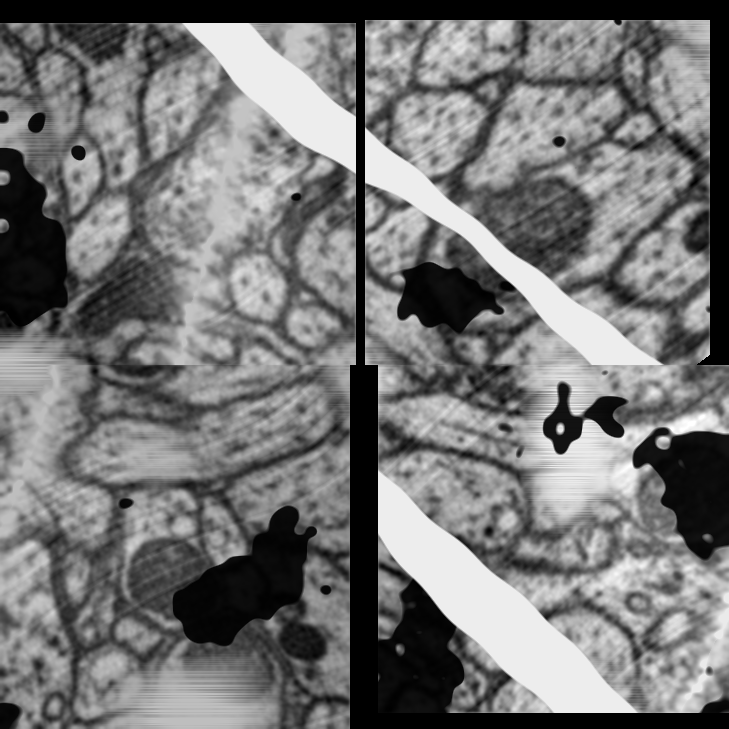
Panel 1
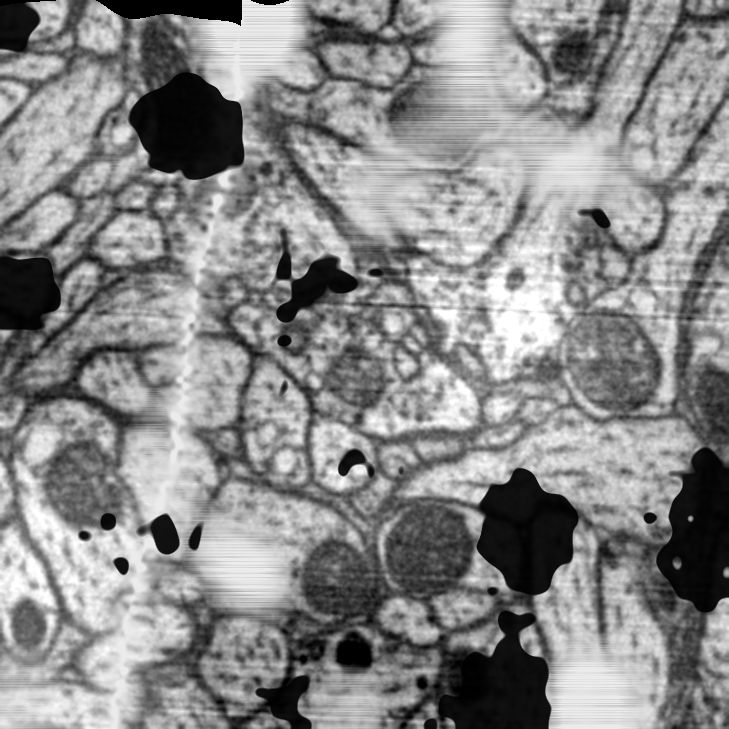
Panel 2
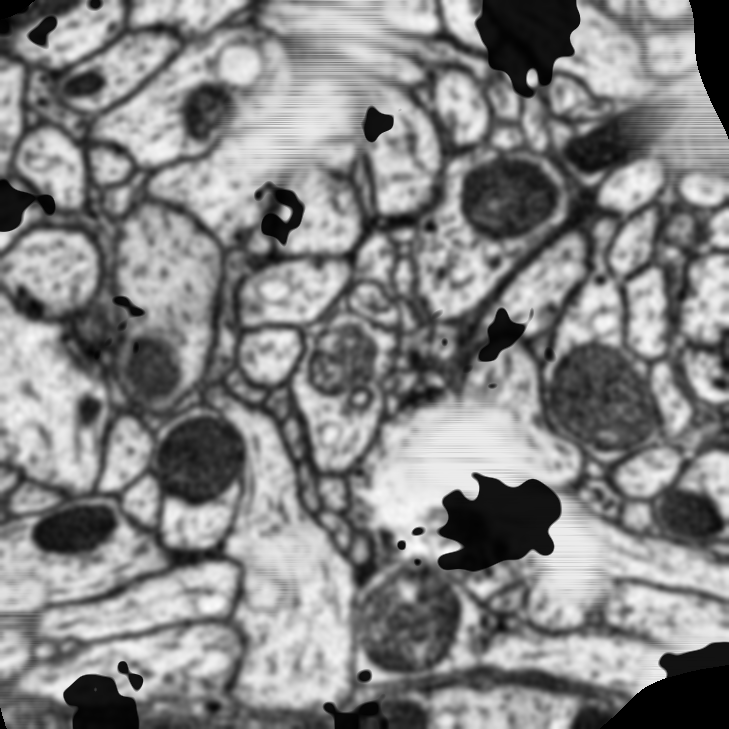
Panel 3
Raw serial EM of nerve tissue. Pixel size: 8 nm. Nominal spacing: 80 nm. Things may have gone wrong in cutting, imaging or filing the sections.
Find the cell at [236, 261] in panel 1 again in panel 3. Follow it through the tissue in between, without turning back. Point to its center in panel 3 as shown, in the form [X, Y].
[461, 103]

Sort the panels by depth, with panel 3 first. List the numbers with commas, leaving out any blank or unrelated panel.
3, 2, 1

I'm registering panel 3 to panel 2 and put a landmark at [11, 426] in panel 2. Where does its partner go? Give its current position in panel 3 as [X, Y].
[248, 25]

